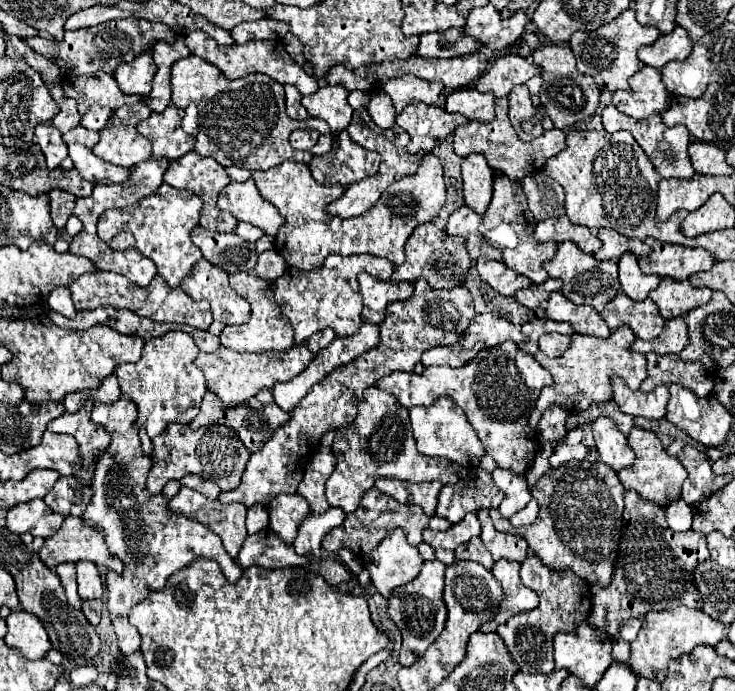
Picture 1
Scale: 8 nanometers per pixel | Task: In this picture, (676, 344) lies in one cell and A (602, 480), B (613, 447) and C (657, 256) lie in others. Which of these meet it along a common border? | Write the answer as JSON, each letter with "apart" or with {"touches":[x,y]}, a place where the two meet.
{"A":"apart","B":"apart","C":"apart"}

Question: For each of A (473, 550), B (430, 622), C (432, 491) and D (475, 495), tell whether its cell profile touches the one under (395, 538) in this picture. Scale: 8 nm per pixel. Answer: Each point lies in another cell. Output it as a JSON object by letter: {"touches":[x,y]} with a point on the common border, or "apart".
{"A":"apart","B":{"touches":[409,582]},"C":"apart","D":"apart"}

